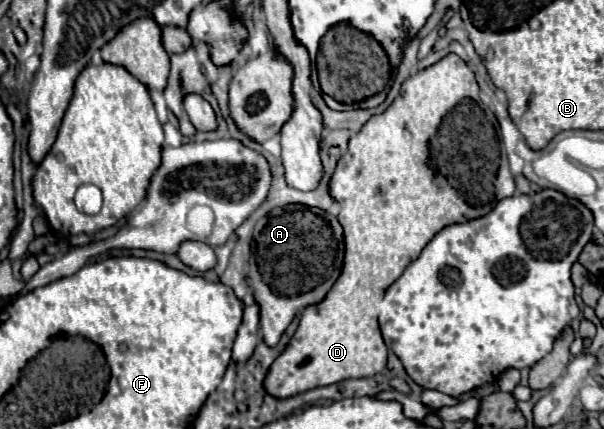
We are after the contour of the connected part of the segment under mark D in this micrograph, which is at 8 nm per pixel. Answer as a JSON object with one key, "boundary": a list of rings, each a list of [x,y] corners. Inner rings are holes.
{"boundary":[[[448,54],[448,56],[446,56],[446,58],[442,58],[442,60],[440,60],[440,62],[436,62],[436,64],[434,64],[434,66],[430,66],[430,68],[426,68],[426,70],[420,70],[420,72],[418,72],[418,74],[414,74],[414,76],[410,76],[410,78],[408,78],[408,80],[406,80],[406,82],[404,82],[404,84],[402,84],[402,90],[400,90],[400,94],[398,94],[398,98],[396,98],[396,100],[394,100],[394,102],[392,102],[392,106],[390,106],[390,108],[388,108],[388,110],[386,110],[386,112],[382,112],[382,114],[378,114],[378,116],[372,116],[372,118],[370,118],[370,120],[368,120],[368,122],[366,122],[366,124],[364,124],[364,126],[362,126],[362,130],[360,130],[360,132],[358,132],[358,134],[356,134],[356,136],[352,136],[352,138],[350,138],[350,142],[348,142],[348,152],[346,152],[346,154],[344,154],[344,156],[342,156],[342,158],[340,158],[340,160],[338,160],[338,164],[336,164],[336,170],[334,170],[334,176],[332,176],[332,178],[330,178],[330,196],[334,196],[334,200],[336,200],[336,202],[338,202],[338,204],[340,204],[340,214],[338,214],[338,222],[340,222],[340,224],[342,224],[342,228],[344,228],[344,236],[346,236],[346,256],[344,256],[344,264],[342,264],[342,276],[338,276],[338,280],[336,280],[336,282],[334,282],[334,288],[330,288],[330,292],[328,292],[328,294],[326,294],[326,300],[322,300],[322,304],[316,304],[316,310],[304,310],[304,312],[302,312],[302,318],[300,318],[300,324],[298,324],[298,328],[296,328],[296,332],[294,332],[294,336],[292,336],[292,338],[290,338],[290,342],[288,342],[288,344],[286,344],[286,348],[284,348],[284,352],[282,352],[282,354],[280,354],[280,356],[278,356],[278,358],[276,358],[276,360],[274,360],[274,364],[272,364],[272,366],[270,366],[270,372],[268,372],[268,374],[266,374],[266,380],[264,380],[264,388],[266,388],[266,392],[270,392],[270,396],[274,396],[274,398],[290,398],[290,396],[296,396],[296,394],[300,394],[300,392],[306,392],[306,390],[312,390],[312,388],[318,388],[318,386],[330,386],[330,384],[336,384],[336,382],[342,382],[342,380],[348,380],[348,378],[364,378],[364,376],[374,376],[374,374],[378,374],[378,372],[382,372],[382,370],[384,370],[384,368],[386,368],[386,356],[388,356],[388,348],[386,348],[386,344],[384,344],[384,340],[382,340],[382,336],[380,336],[380,330],[378,330],[378,314],[376,314],[376,300],[378,300],[378,298],[380,298],[380,294],[384,294],[384,288],[386,288],[386,284],[390,284],[390,282],[394,282],[394,280],[398,280],[398,278],[400,278],[400,274],[402,274],[402,272],[404,272],[404,270],[406,270],[406,266],[408,266],[408,264],[410,264],[410,262],[414,262],[414,260],[416,260],[416,258],[418,258],[418,256],[420,256],[420,252],[422,252],[422,250],[424,250],[424,246],[426,246],[426,244],[428,244],[428,242],[430,242],[430,240],[432,240],[432,238],[434,238],[434,234],[438,234],[438,232],[440,232],[440,230],[442,230],[442,228],[446,228],[446,226],[452,226],[452,224],[462,224],[462,222],[466,222],[466,220],[474,220],[474,218],[482,218],[482,216],[478,216],[478,212],[482,212],[482,206],[478,206],[478,208],[474,208],[474,206],[470,206],[470,204],[466,204],[466,202],[464,202],[464,198],[462,198],[462,196],[458,196],[458,192],[456,192],[456,188],[454,188],[454,186],[450,186],[450,184],[448,184],[448,182],[446,182],[446,178],[444,178],[444,176],[438,176],[438,174],[434,174],[434,172],[432,172],[432,170],[430,170],[430,168],[428,168],[428,140],[430,140],[430,138],[432,138],[432,136],[434,136],[434,134],[436,134],[436,130],[438,130],[438,126],[440,126],[440,122],[442,122],[442,116],[444,116],[444,114],[446,114],[446,112],[448,112],[448,110],[452,110],[452,108],[454,108],[454,104],[456,104],[456,102],[458,102],[458,100],[460,100],[460,98],[474,98],[474,96],[478,96],[478,92],[480,92],[480,90],[478,90],[478,84],[476,84],[476,78],[474,78],[474,72],[472,72],[472,70],[470,70],[470,68],[468,68],[468,66],[466,66],[466,62],[464,62],[464,60],[462,60],[462,58],[458,58],[458,56],[456,56],[456,54]],[[384,266],[392,266],[392,278],[394,278],[394,280],[390,280],[390,274],[388,274],[388,278],[386,278],[386,274],[384,274],[384,270],[382,270],[382,268],[384,268]]]}

